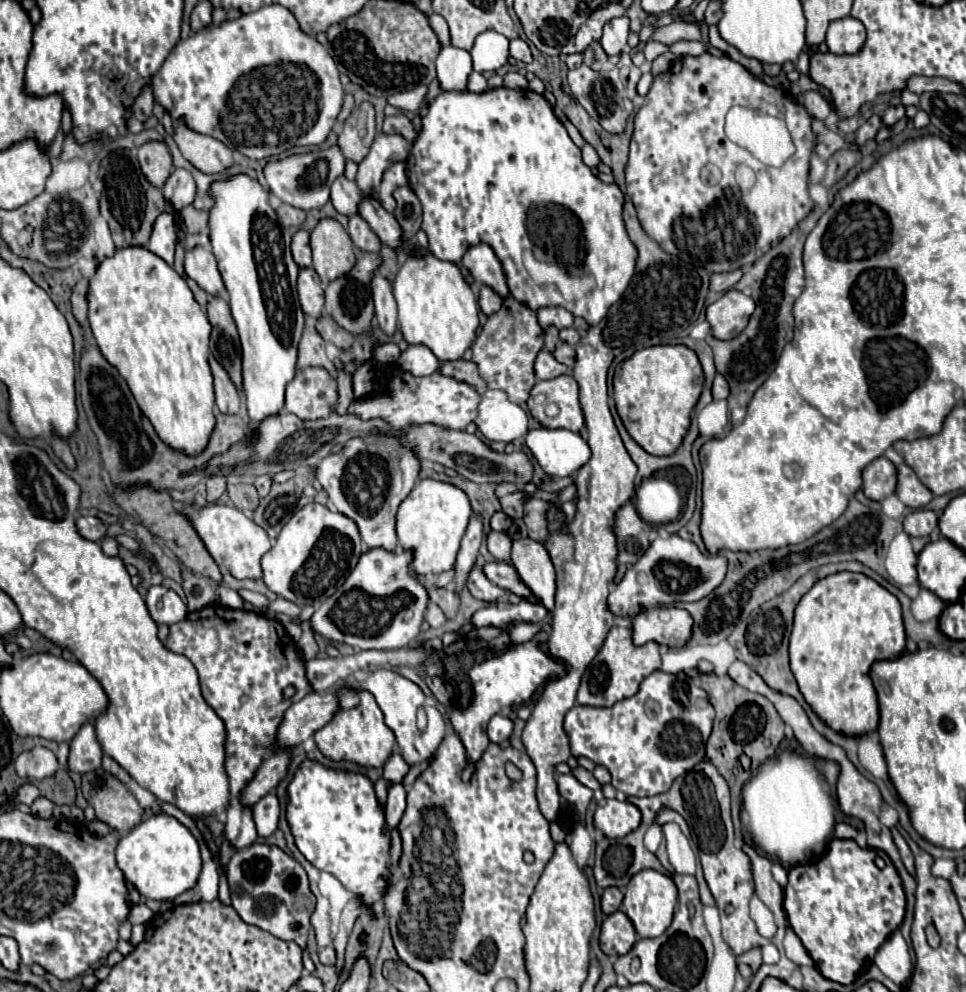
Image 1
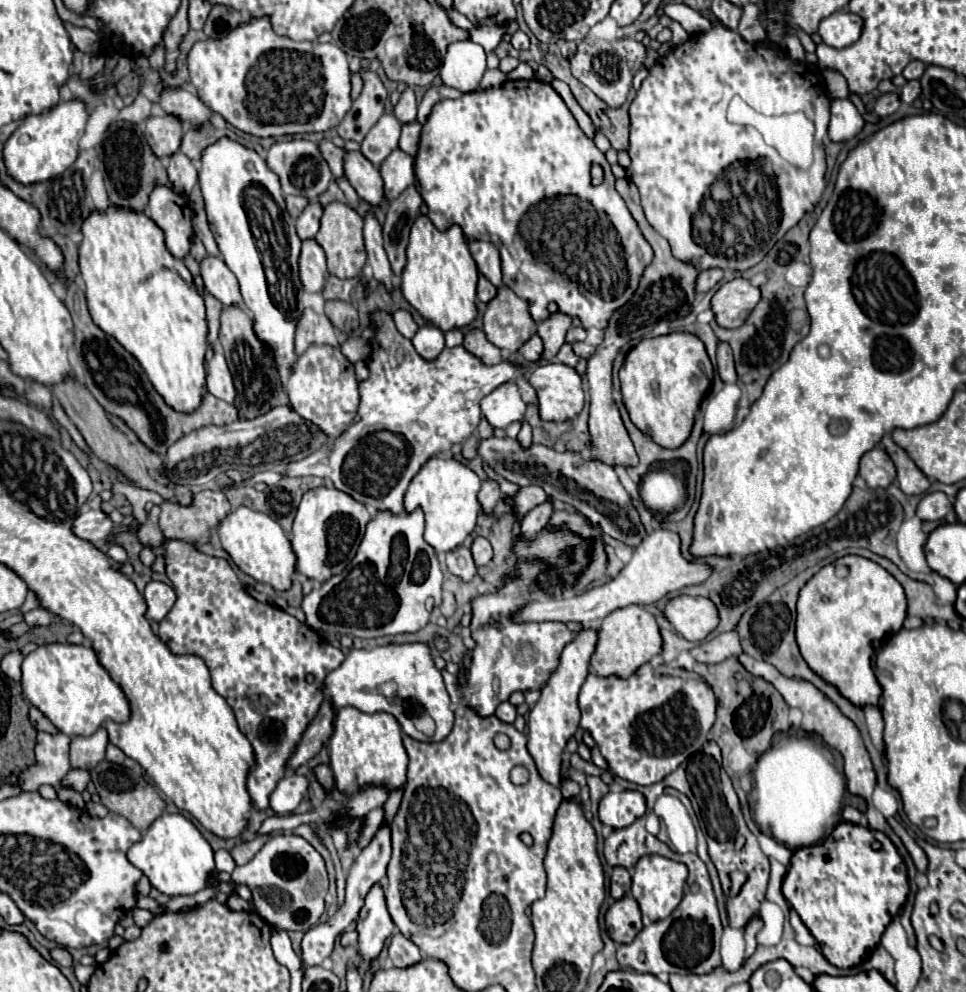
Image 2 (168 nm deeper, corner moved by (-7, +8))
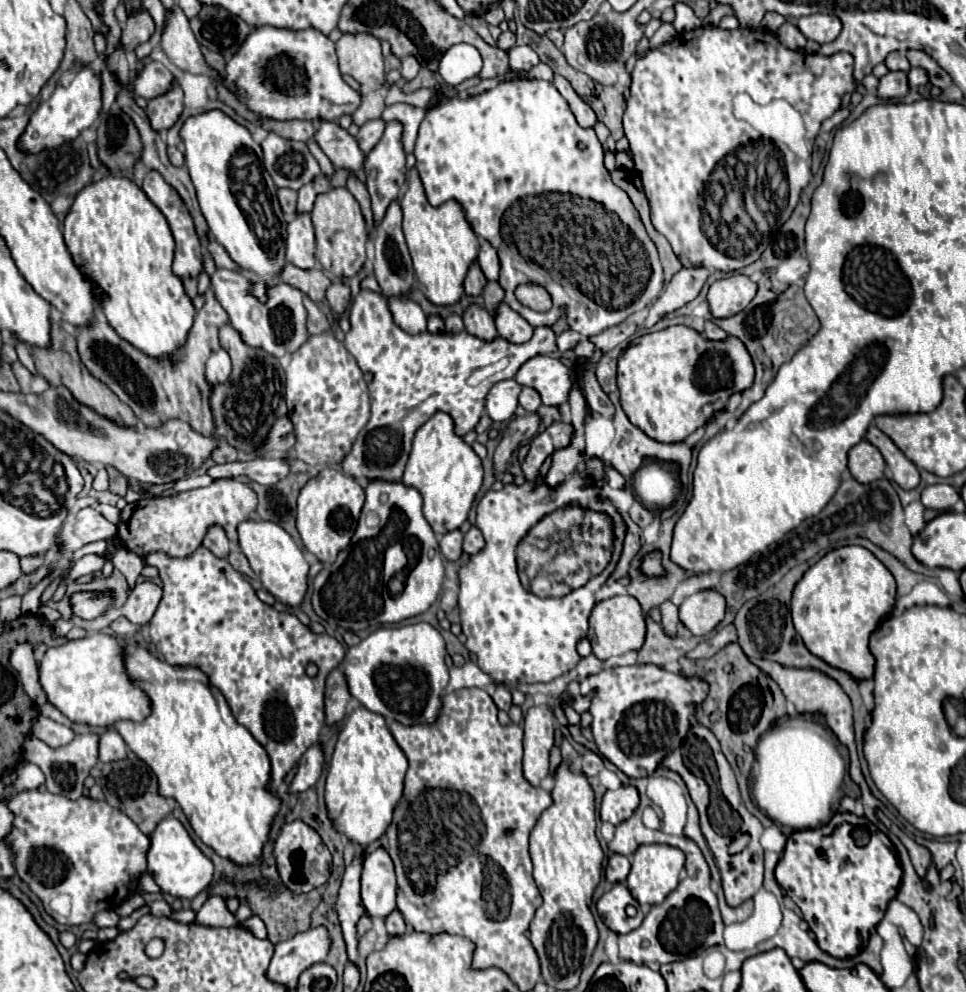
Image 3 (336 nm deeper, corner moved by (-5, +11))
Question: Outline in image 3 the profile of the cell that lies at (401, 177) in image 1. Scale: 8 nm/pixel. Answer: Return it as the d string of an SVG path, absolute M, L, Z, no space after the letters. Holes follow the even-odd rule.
M388 122L382 140L374 146L374 152L370 152L366 156L366 164L364 164L366 188L368 188L370 198L372 198L372 208L374 208L376 224L382 220L388 204L400 196L400 190L402 190L402 186L406 182L406 174L408 174L408 170L406 170L406 154L402 150L400 136L402 136L400 122Z

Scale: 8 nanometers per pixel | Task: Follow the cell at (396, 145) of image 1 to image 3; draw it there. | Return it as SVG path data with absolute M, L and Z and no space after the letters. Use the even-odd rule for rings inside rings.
M382 118L370 120L370 122L366 122L364 126L360 126L360 132L358 132L356 140L358 140L360 148L364 150L364 154L368 154L368 152L378 144L378 140L380 140L382 134L384 134L384 128L386 128L386 122L384 122Z

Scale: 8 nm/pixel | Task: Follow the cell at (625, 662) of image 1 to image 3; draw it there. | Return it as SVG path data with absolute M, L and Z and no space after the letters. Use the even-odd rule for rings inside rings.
M614 596L610 600L598 602L590 614L588 640L592 644L594 656L602 662L612 656L622 656L626 652L640 650L646 640L646 614L638 600L632 596Z

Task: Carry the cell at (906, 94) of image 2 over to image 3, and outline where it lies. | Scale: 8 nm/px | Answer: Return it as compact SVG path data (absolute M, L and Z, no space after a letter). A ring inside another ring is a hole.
M912 68L908 72L908 84L910 88L916 88L916 86L924 86L928 82L928 76L926 76L926 70L922 68Z

